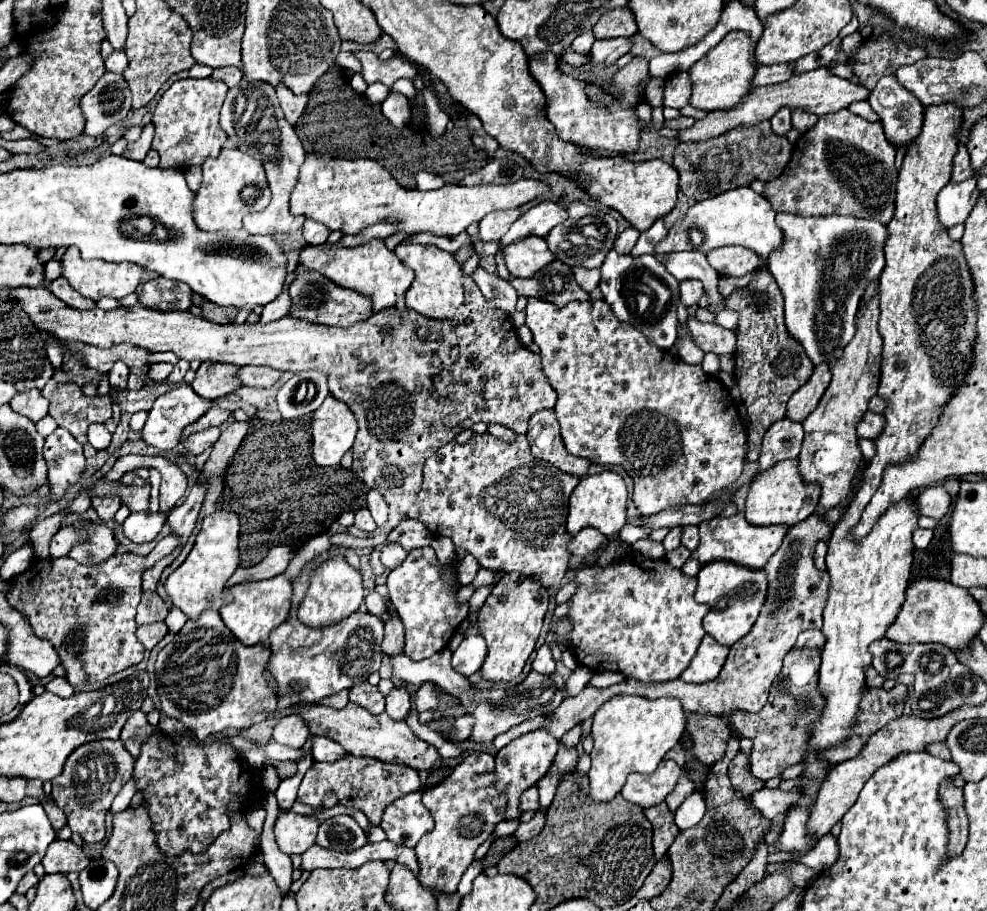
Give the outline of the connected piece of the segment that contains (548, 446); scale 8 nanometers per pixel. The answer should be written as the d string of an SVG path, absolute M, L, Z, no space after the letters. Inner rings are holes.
M543 409L537 411L529 419L529 429L527 429L527 439L531 445L531 453L537 459L545 459L557 469L571 473L575 477L585 477L589 471L589 461L575 457L567 453L561 435L559 435L559 423L553 413L553 409Z

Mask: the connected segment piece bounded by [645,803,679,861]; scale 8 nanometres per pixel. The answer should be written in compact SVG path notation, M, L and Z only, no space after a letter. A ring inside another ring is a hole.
M665 803L649 807L645 811L645 817L653 825L653 851L655 851L655 859L659 861L659 859L665 857L665 851L673 843L679 829L677 829L677 825L673 821L673 813L667 809Z

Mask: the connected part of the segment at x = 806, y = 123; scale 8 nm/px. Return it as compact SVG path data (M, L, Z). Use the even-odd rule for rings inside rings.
M797 109L797 111L793 111L793 117L791 117L791 123L793 123L793 127L797 129L797 131L801 131L801 133L805 133L807 129L811 129L815 123L817 123L817 115L813 115L813 113L807 113L807 111L801 111L801 109Z

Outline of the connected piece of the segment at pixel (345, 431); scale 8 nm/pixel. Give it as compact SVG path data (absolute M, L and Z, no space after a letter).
M329 395L313 413L313 461L319 467L339 465L341 457L353 447L357 435L355 415L343 401Z

